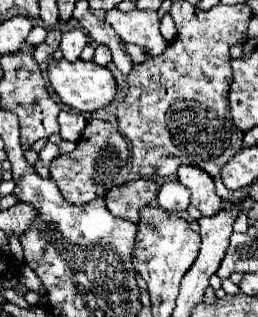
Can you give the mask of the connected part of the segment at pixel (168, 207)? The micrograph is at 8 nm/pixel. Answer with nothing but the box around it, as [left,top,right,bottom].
[157,181,189,211]

